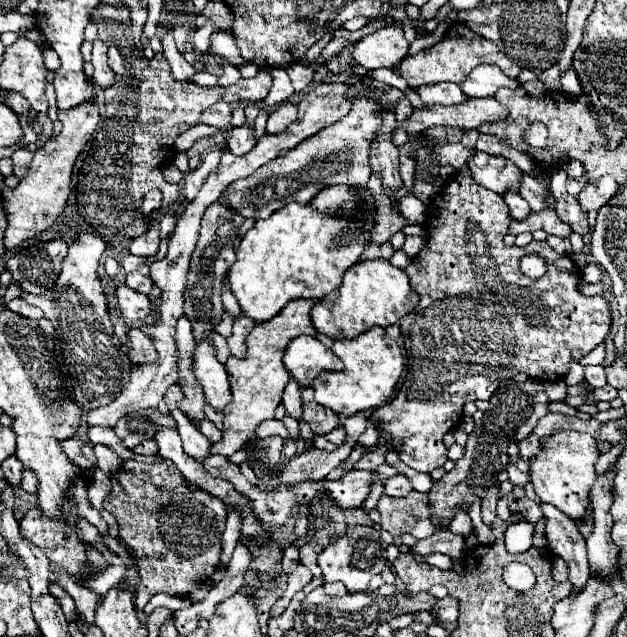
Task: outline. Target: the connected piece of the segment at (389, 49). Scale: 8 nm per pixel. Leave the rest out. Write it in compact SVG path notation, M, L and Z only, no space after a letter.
M392 22L376 30L374 34L368 34L362 40L358 40L352 48L352 58L368 70L382 66L392 68L400 64L400 60L406 56L408 46L410 44L404 38L402 24Z

